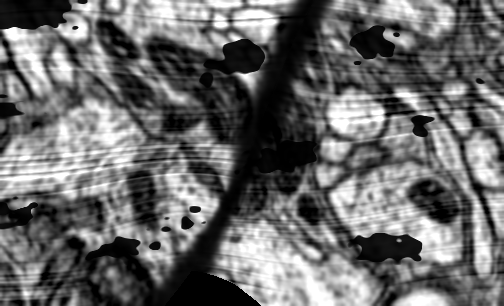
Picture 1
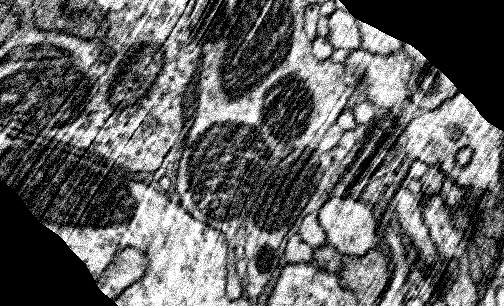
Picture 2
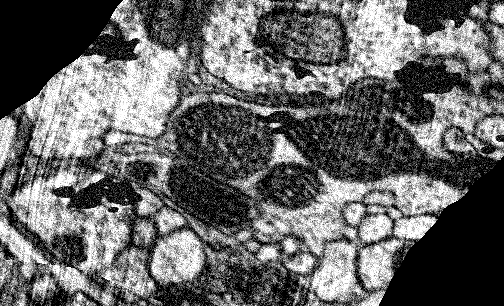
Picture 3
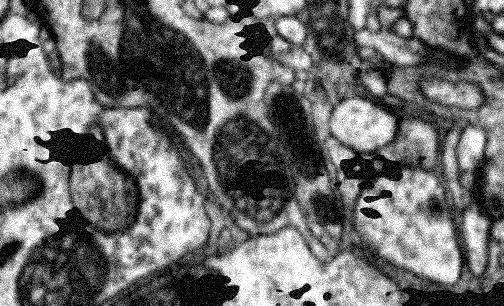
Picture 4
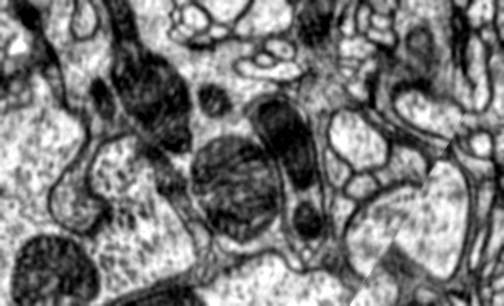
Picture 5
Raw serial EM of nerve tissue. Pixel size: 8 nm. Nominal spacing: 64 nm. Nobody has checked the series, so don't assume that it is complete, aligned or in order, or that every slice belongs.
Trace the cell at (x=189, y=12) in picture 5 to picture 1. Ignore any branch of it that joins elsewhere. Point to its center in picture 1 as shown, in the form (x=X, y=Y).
(x=255, y=24)

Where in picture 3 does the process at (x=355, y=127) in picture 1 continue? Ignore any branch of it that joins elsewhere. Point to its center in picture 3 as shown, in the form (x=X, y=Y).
(x=180, y=257)

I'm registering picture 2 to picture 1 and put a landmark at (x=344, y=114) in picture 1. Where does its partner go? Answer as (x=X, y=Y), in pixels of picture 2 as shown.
(x=340, y=215)

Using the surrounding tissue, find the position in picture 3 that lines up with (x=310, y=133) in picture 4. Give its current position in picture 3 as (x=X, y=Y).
(x=205, y=211)

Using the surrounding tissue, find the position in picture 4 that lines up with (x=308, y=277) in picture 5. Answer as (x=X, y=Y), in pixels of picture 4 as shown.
(x=328, y=261)

